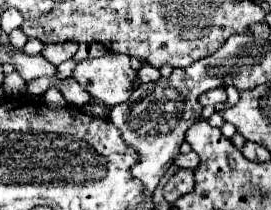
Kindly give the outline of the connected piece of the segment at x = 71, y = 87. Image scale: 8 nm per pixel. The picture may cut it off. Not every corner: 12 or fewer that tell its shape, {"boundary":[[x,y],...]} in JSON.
{"boundary":[[75,79],[61,81],[69,105],[85,105],[91,95]]}

